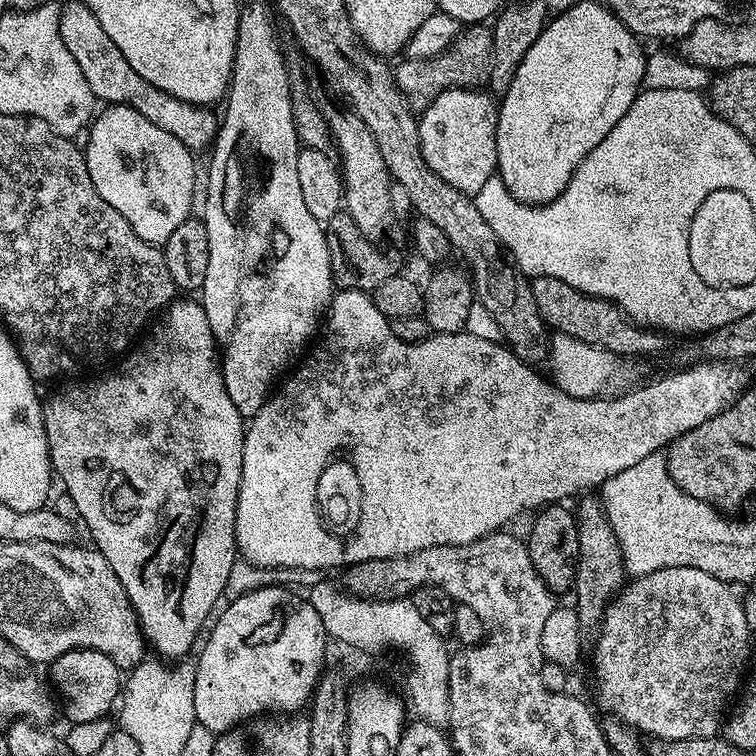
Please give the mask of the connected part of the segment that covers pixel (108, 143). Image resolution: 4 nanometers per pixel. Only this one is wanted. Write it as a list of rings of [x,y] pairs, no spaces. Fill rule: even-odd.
[[[113,104],[103,110],[89,127],[89,146],[83,151],[90,182],[130,222],[138,238],[163,246],[170,234],[193,215],[197,157],[174,134],[154,126],[150,118],[142,118],[138,110],[126,104]]]

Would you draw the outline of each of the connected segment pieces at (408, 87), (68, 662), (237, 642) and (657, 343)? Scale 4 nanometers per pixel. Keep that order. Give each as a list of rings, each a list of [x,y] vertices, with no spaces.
[[[474,24],[465,27],[456,41],[441,56],[431,56],[425,60],[405,59],[404,64],[396,64],[394,75],[396,84],[404,91],[404,97],[413,109],[423,110],[428,103],[447,88],[480,88],[487,85],[494,58],[494,42],[491,27]]]
[[[89,648],[70,650],[52,661],[50,671],[51,687],[54,692],[56,687],[55,695],[58,700],[60,695],[60,700],[64,703],[69,725],[102,719],[111,713],[111,708],[113,711],[117,707],[118,697],[122,692],[122,669],[110,658],[106,658],[106,654]]]
[[[265,586],[254,590],[250,594],[246,594],[237,600],[228,600],[223,605],[224,613],[220,617],[215,617],[214,623],[211,625],[210,631],[207,633],[208,641],[204,644],[204,649],[200,652],[200,657],[194,660],[196,665],[196,677],[194,678],[194,714],[196,715],[196,723],[204,727],[208,727],[215,734],[228,732],[233,726],[244,723],[259,717],[261,714],[296,714],[301,711],[300,708],[309,703],[312,699],[312,692],[316,688],[316,683],[320,681],[321,672],[325,671],[324,664],[324,640],[326,641],[326,633],[322,626],[322,618],[318,618],[318,610],[314,610],[314,606],[303,595],[297,594],[288,586]]]
[[[549,276],[531,277],[530,283],[534,302],[549,329],[570,334],[574,338],[582,338],[582,342],[590,342],[596,348],[605,348],[615,356],[625,358],[652,356],[668,344],[669,337],[663,331],[628,319],[628,315],[618,305],[611,304],[608,300],[574,290],[574,286]]]

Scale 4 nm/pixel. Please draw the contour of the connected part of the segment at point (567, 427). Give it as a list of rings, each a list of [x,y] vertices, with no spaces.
[[[356,288],[337,291],[326,316],[322,335],[315,341],[316,349],[309,354],[308,361],[279,385],[280,392],[278,388],[269,395],[262,410],[250,417],[244,429],[242,480],[238,486],[236,507],[236,547],[239,555],[254,566],[343,570],[349,564],[361,564],[367,560],[389,560],[395,556],[414,554],[414,550],[426,550],[430,546],[472,543],[488,533],[501,531],[515,516],[520,516],[523,512],[531,513],[541,506],[567,501],[567,496],[576,498],[589,490],[599,489],[610,478],[614,478],[614,474],[622,474],[622,470],[634,466],[634,462],[642,462],[642,458],[657,455],[682,434],[714,418],[721,410],[734,403],[750,384],[747,370],[739,363],[731,360],[705,360],[689,363],[689,368],[684,368],[681,372],[672,372],[661,380],[650,381],[649,384],[641,383],[623,394],[583,400],[569,396],[547,379],[540,380],[536,373],[539,371],[533,365],[524,363],[515,356],[511,348],[495,340],[474,338],[474,334],[463,331],[432,334],[422,341],[403,341],[394,334],[391,329],[392,320],[384,316],[375,299],[369,293],[360,292]]]

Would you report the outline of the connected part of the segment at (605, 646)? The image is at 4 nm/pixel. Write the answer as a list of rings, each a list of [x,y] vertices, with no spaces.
[[[690,566],[654,570],[650,574],[637,576],[631,582],[625,583],[624,587],[604,607],[604,617],[600,619],[598,631],[595,633],[597,636],[596,649],[592,652],[592,672],[596,675],[597,702],[615,719],[631,724],[645,737],[647,737],[646,735],[656,736],[657,741],[693,740],[694,738],[716,736],[725,723],[726,709],[729,707],[730,701],[737,695],[738,689],[741,687],[740,675],[743,674],[744,663],[748,660],[748,639],[753,639],[754,636],[754,633],[748,629],[744,601],[739,595],[736,597],[732,592],[735,591],[723,580],[714,578],[714,574],[706,574],[706,570],[694,570]]]

